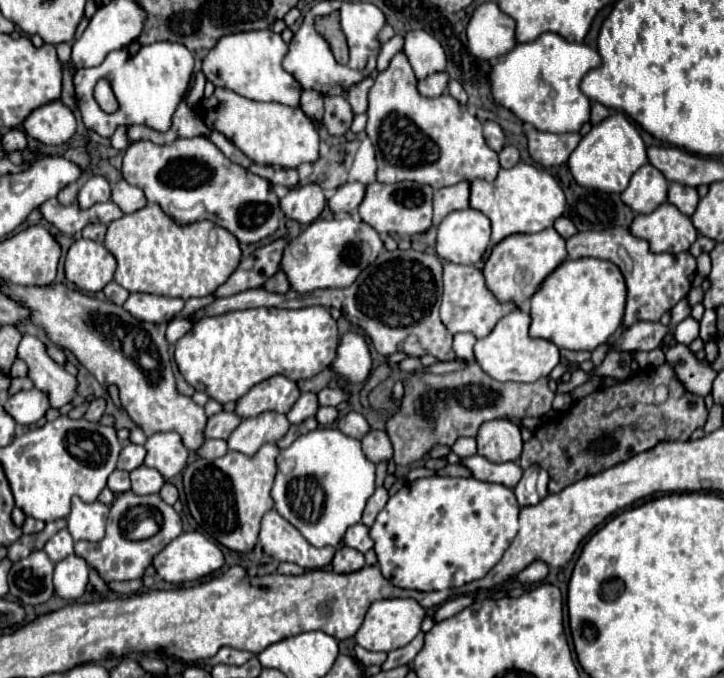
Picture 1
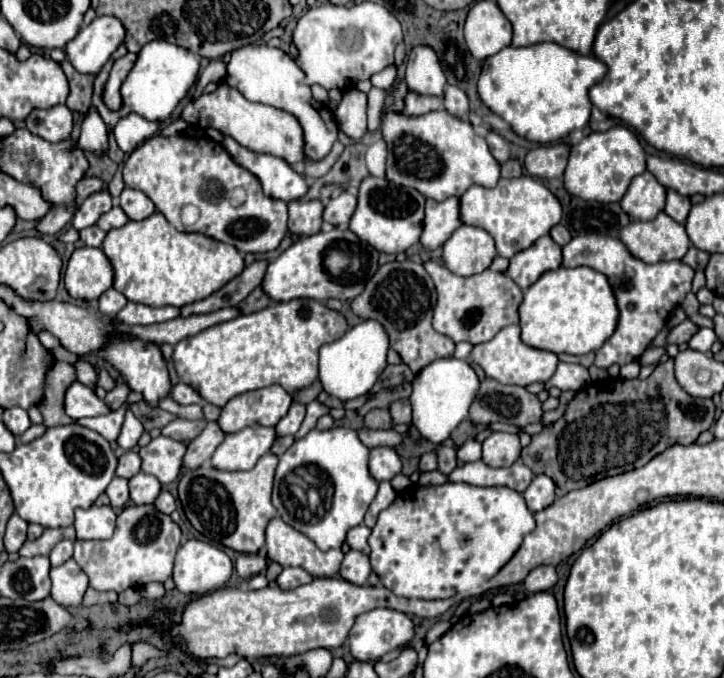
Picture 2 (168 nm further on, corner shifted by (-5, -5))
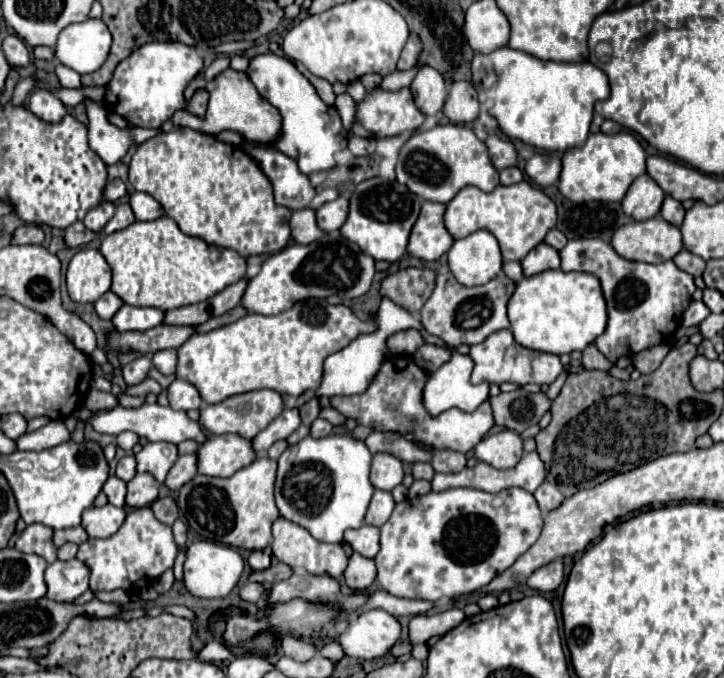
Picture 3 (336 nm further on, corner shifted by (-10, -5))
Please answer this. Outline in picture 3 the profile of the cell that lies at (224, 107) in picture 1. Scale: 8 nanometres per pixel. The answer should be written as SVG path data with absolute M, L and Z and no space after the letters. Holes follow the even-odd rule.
M232 68L224 70L222 74L218 74L212 82L206 82L204 76L196 76L188 88L186 88L186 100L190 100L194 96L196 90L208 90L210 100L208 100L208 110L204 118L198 118L194 114L190 114L188 110L178 110L172 116L174 126L186 126L204 134L218 134L222 130L232 130L244 136L244 140L248 142L256 142L256 144L272 144L280 138L282 134L282 116L280 112L268 102L264 100L258 90L254 88L254 84L250 82L250 78L246 76L246 72L236 72Z

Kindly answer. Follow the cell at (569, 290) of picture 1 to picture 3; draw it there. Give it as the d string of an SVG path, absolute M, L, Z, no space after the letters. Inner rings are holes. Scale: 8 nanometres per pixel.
M546 270L516 284L514 296L508 304L508 318L518 344L560 356L574 350L582 352L586 346L594 344L594 340L606 330L608 310L600 280L594 274Z

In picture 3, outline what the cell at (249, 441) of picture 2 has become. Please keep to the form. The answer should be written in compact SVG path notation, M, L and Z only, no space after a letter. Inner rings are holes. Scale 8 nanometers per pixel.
M238 434L212 436L198 448L198 472L228 478L256 460L252 440Z

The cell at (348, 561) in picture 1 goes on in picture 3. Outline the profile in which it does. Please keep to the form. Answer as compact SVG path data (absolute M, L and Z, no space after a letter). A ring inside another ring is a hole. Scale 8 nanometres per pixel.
M354 552L350 556L350 562L348 562L348 568L344 572L344 578L346 578L346 584L352 588L352 590L368 590L374 580L376 580L376 566L374 566L374 560L372 558L366 558L358 552Z

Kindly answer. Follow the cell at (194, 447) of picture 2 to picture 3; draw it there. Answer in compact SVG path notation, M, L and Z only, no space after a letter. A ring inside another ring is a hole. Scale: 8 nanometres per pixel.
M186 454L180 456L174 464L174 468L170 470L170 476L166 478L166 486L172 490L178 490L182 484L190 482L198 472L198 460L196 454Z

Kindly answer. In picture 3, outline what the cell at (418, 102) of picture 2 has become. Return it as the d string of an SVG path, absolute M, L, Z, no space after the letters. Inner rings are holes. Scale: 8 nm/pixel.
M374 88L366 100L358 102L358 124L378 138L412 132L420 128L424 120L426 116L416 108L410 88L396 92Z

